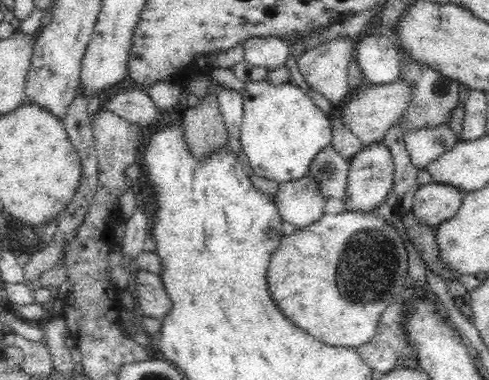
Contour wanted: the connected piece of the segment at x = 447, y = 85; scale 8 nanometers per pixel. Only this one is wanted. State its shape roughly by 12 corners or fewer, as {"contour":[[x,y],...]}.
{"contour":[[423,65],[405,129],[447,123],[461,83]]}

